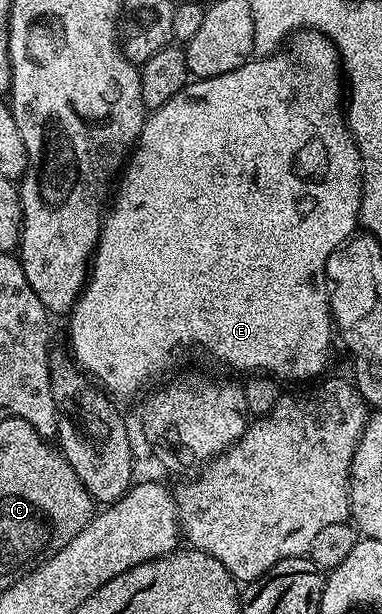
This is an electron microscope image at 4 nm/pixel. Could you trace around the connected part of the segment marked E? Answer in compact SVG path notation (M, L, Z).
M297 31L290 40L291 47L293 60L287 59L284 53L253 57L230 73L189 81L181 91L174 93L174 97L170 97L170 101L166 101L166 105L145 118L142 133L123 168L114 202L104 216L88 282L66 319L68 343L72 346L70 354L76 366L91 376L109 396L117 400L134 398L151 379L158 378L167 367L174 366L180 354L191 347L205 351L210 358L225 363L232 371L263 373L277 381L316 381L325 374L323 371L327 369L328 358L332 355L334 324L332 306L328 303L328 274L324 270L330 253L357 234L364 177L360 170L360 154L342 110L342 99L340 103L342 64L336 46L317 31Z

